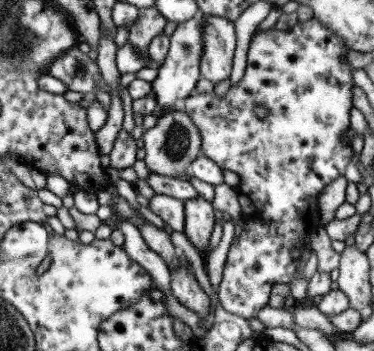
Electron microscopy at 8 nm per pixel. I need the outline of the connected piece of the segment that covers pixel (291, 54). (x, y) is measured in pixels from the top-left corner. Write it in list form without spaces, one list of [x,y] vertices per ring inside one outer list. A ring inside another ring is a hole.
[[[312,17],[309,21],[298,22],[289,30],[276,30],[275,27],[257,31],[253,39],[250,41],[249,51],[247,53],[247,66],[243,78],[239,84],[234,84],[228,92],[223,96],[216,96],[214,92],[210,93],[192,93],[184,101],[184,111],[190,119],[194,121],[194,126],[198,128],[201,137],[201,153],[208,159],[214,160],[218,167],[235,171],[240,176],[239,184],[234,187],[236,195],[240,195],[240,205],[243,211],[241,219],[245,223],[242,233],[238,237],[234,237],[230,244],[227,254],[227,261],[223,269],[223,278],[217,289],[220,305],[229,313],[239,315],[244,319],[257,318],[260,309],[270,304],[271,289],[277,283],[289,283],[297,272],[297,263],[292,259],[292,247],[297,241],[310,242],[311,234],[316,232],[321,225],[319,210],[319,195],[322,190],[332,183],[337,177],[344,176],[344,169],[348,167],[348,163],[354,157],[354,151],[343,139],[342,134],[350,129],[350,111],[354,109],[352,99],[352,88],[354,82],[352,80],[351,66],[346,63],[346,54],[350,48],[346,48],[346,44],[338,36],[329,29],[324,28],[318,20]],[[252,105],[262,105],[266,108],[268,115],[262,121],[256,121],[252,118]]]

